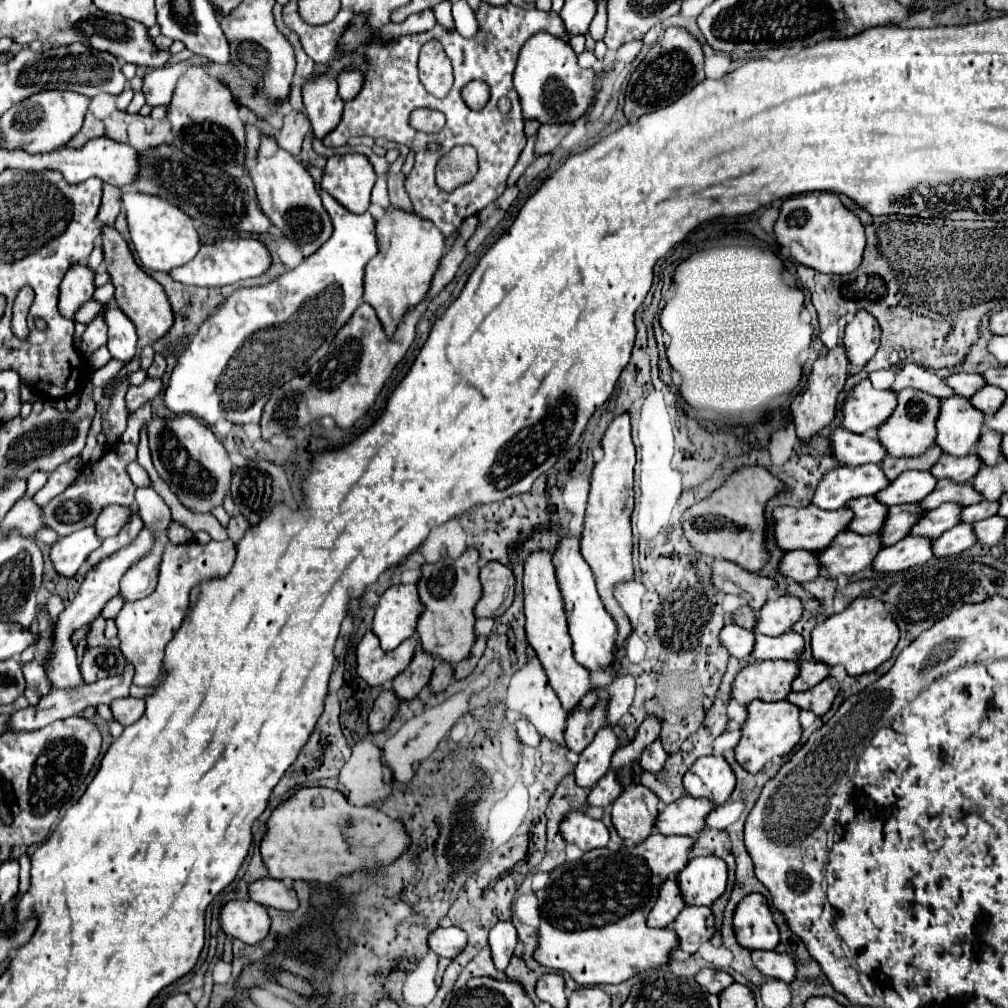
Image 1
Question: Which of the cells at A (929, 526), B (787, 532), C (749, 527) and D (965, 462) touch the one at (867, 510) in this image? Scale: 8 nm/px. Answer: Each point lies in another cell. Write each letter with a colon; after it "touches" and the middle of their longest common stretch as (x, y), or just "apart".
A: apart
B: touches (853, 518)
C: apart
D: apart

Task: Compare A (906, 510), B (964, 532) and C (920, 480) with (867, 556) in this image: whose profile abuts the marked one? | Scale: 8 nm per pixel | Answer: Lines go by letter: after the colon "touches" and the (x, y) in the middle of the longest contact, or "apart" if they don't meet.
A: touches (881, 539)
B: apart
C: apart

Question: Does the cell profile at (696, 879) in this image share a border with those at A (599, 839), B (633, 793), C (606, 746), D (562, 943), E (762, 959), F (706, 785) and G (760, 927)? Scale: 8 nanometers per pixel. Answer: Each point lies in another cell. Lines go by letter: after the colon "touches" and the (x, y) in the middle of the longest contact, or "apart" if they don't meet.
A: apart
B: apart
C: apart
D: touches (681, 868)
E: apart
F: apart
G: apart

